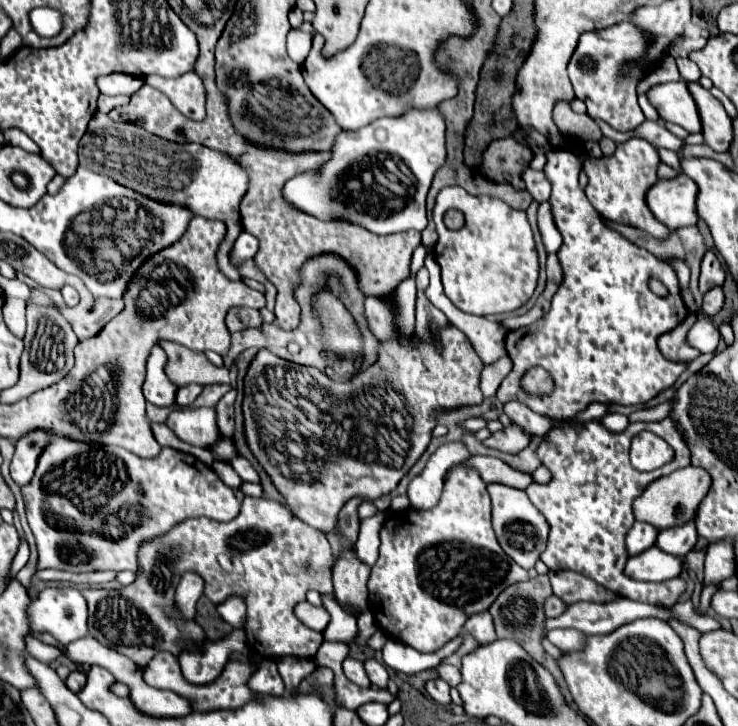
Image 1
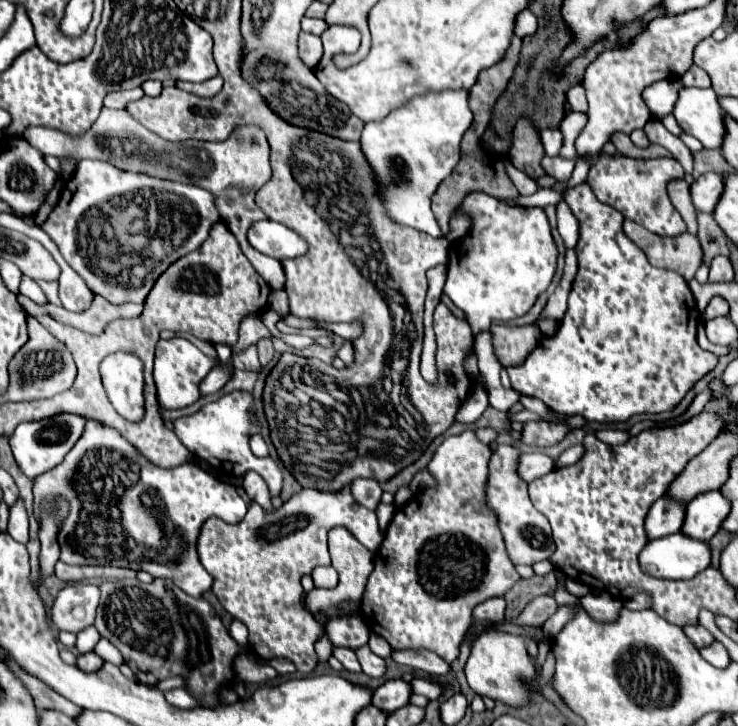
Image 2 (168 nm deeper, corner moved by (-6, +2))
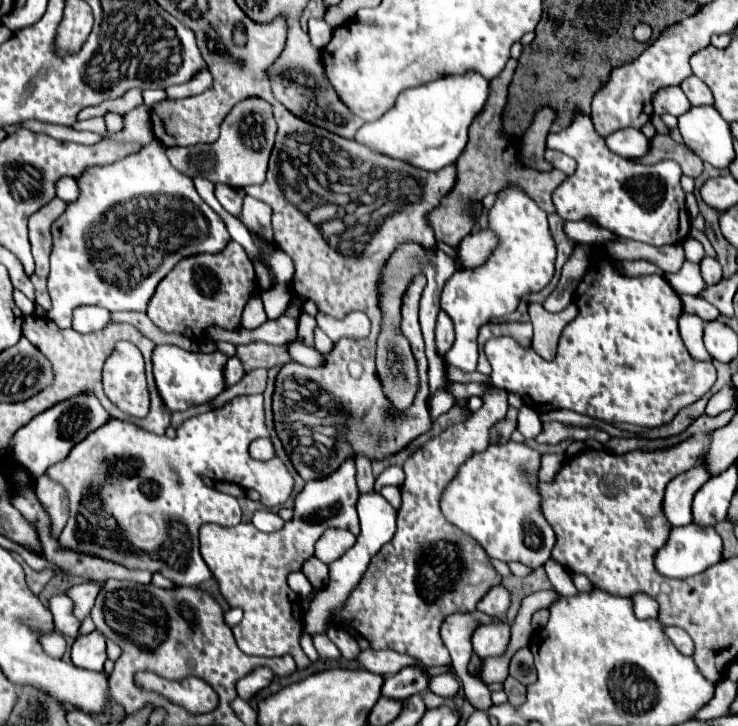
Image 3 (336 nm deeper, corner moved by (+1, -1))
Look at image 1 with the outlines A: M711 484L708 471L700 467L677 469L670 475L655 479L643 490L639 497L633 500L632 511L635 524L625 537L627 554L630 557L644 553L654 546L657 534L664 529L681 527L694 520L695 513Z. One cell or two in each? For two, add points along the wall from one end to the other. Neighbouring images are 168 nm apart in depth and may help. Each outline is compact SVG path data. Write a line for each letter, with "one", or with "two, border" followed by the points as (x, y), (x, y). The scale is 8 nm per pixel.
A: two, border (635, 520), (647, 522), (660, 531)

